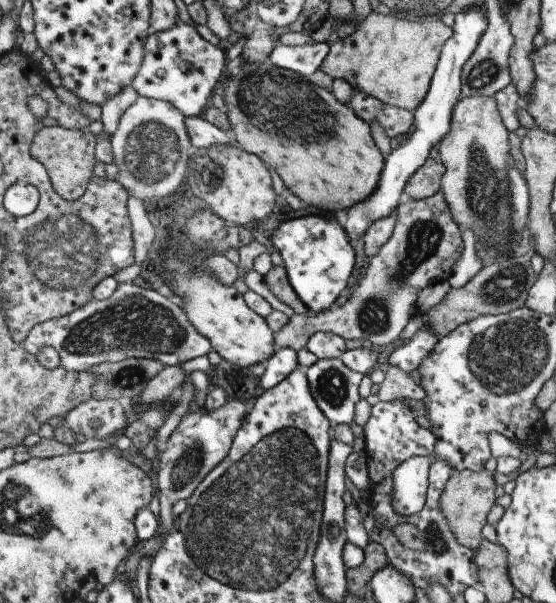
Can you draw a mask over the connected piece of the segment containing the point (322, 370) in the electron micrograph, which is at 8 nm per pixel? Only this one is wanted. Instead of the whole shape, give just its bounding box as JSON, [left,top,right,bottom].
[303,358,364,425]

